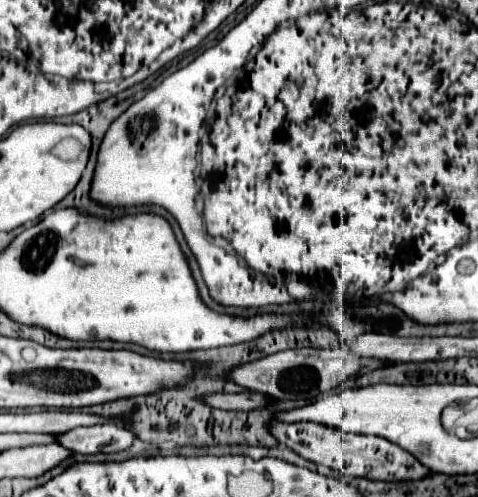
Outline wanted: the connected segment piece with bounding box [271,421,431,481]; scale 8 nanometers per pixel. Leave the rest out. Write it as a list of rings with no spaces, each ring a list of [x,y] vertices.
[[[275,421],[275,425],[271,425],[271,431],[279,439],[279,443],[291,447],[301,457],[317,465],[341,471],[343,475],[365,477],[371,481],[409,481],[409,479],[415,481],[431,473],[427,467],[419,465],[419,461],[415,461],[411,453],[399,449],[399,445],[383,437],[343,433],[339,429],[331,429],[327,425],[317,423],[281,423],[281,421]]]

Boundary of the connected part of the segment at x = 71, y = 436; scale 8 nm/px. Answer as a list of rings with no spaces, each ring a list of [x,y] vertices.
[[[95,425],[77,427],[57,437],[57,443],[83,455],[93,453],[117,453],[125,451],[135,443],[135,435],[127,427],[117,425]]]

